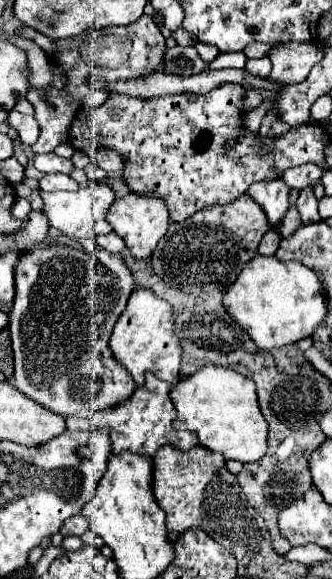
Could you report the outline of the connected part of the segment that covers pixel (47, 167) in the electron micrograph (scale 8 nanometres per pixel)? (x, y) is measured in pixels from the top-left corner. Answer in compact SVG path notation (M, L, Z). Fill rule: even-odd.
M46 153L46 155L36 155L34 157L34 167L42 173L72 173L74 165L70 159L58 157L56 153Z

